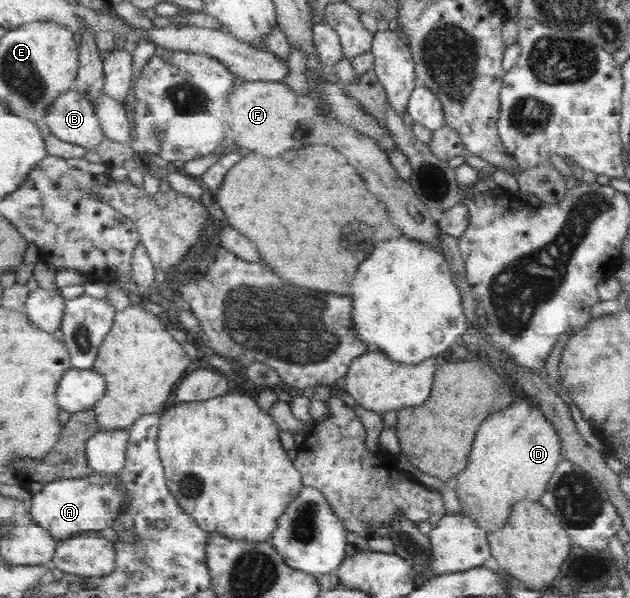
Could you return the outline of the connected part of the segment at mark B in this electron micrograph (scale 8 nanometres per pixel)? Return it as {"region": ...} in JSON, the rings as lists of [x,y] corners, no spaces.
{"region":[[[76,88],[56,99],[44,121],[56,137],[68,143],[82,145],[91,151],[107,138],[95,106]]]}

